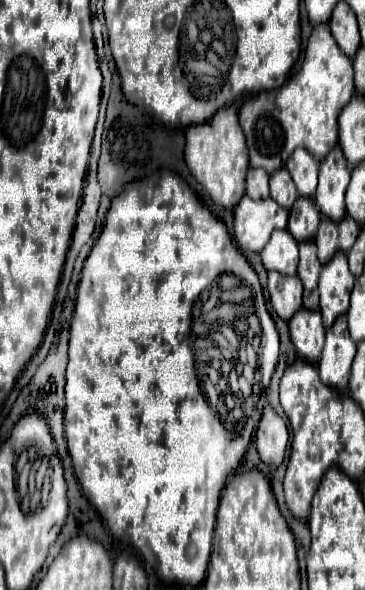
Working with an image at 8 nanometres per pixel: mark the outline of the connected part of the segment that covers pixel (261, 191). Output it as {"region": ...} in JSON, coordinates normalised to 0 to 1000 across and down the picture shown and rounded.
{"region":[[[682,286],[671,307],[671,327],[693,337],[737,334],[737,297],[721,286]]]}

